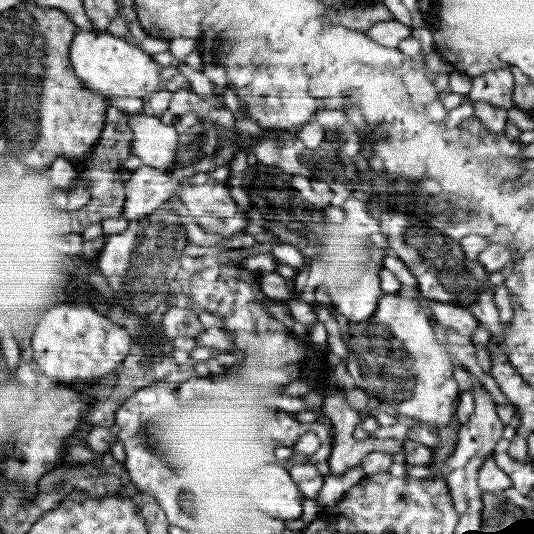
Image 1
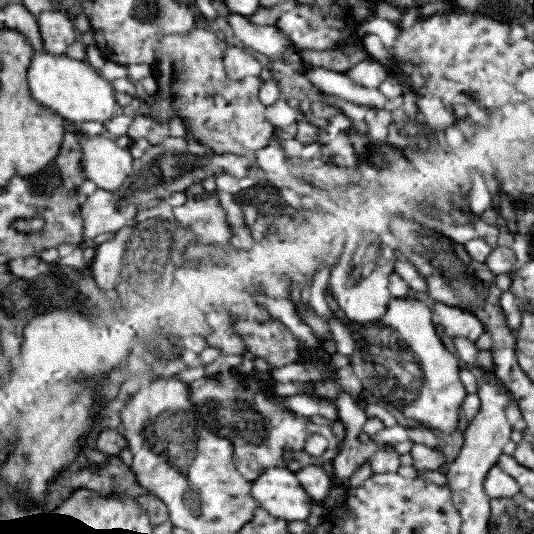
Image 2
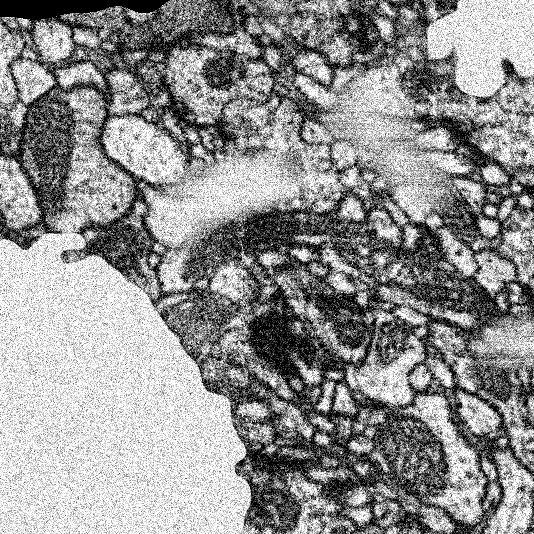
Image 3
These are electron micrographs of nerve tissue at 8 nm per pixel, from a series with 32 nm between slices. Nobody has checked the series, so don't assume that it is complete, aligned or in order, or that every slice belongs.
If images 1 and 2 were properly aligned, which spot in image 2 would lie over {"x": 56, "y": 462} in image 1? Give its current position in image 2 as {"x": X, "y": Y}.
{"x": 62, "y": 462}

